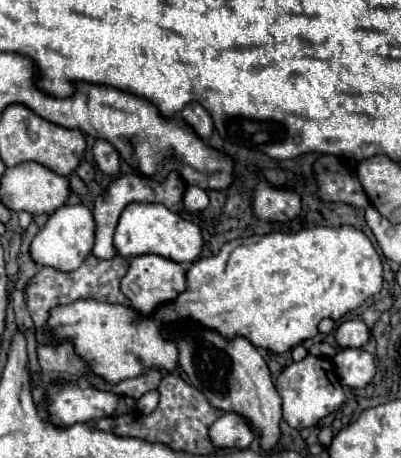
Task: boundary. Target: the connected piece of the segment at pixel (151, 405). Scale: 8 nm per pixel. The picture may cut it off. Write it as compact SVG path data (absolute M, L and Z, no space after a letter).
M153 390L153 392L147 392L145 396L141 396L141 398L137 400L139 412L147 416L149 412L153 412L153 410L157 408L157 402L159 402L159 392L157 392L157 390Z

